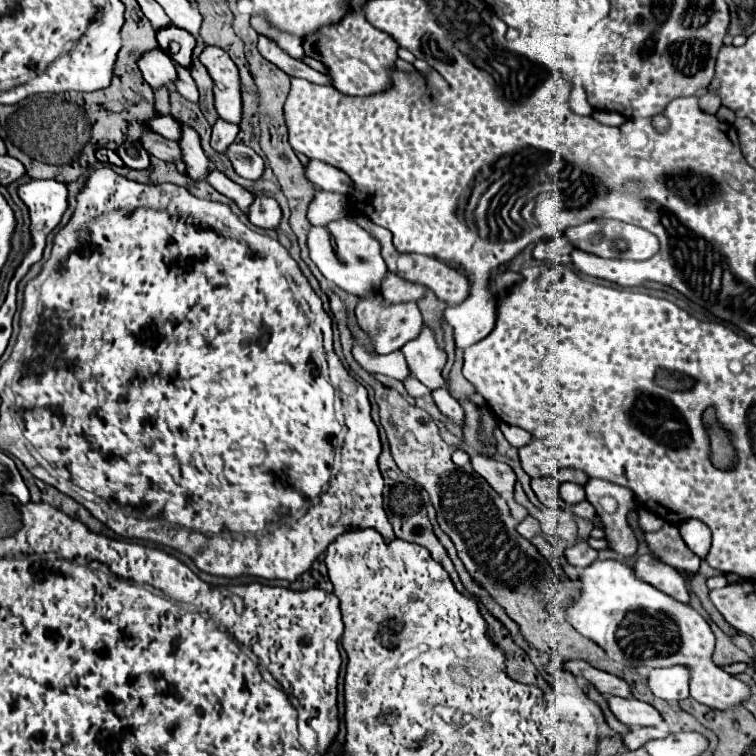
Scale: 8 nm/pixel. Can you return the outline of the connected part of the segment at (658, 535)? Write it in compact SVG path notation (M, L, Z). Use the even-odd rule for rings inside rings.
M666 522L662 530L646 534L646 542L662 562L674 566L676 570L698 572L700 558L694 556L694 552L690 552L690 548L684 544L676 524Z

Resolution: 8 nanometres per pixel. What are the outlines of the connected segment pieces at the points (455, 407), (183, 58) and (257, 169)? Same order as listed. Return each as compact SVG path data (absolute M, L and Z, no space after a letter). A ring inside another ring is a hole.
M446 388L434 390L434 392L432 392L432 398L434 398L434 402L438 404L438 408L440 408L448 418L452 418L452 420L458 422L458 424L464 424L464 410L462 410L460 404L448 394Z
M172 26L158 32L158 44L180 66L192 68L192 50L196 48L194 36L190 36L188 32L182 32L182 28Z
M232 144L226 150L226 156L232 160L234 170L246 180L260 180L264 174L264 160L244 144Z

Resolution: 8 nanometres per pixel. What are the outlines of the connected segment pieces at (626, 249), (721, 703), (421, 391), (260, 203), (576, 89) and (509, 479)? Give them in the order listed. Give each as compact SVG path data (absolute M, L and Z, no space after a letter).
M592 220L580 226L572 226L566 228L564 236L572 242L574 248L602 256L602 258L626 258L626 260L648 260L652 258L658 250L660 250L660 242L658 238L640 228L640 226L632 226L626 222L618 222L618 220Z
M596 560L580 574L580 580L582 596L564 612L566 620L582 636L600 644L612 660L626 666L648 668L684 664L692 672L690 696L716 710L740 706L752 696L746 682L712 662L714 634L708 622L690 604L678 602L640 580L634 568L620 560Z
M408 376L408 378L404 380L404 386L406 386L408 394L410 394L410 396L414 396L414 398L428 396L428 388L426 388L418 378L414 378L414 376Z
M256 196L254 204L250 206L248 218L254 226L264 230L276 230L282 220L282 210L274 198L268 196Z
M580 78L574 80L572 84L572 92L570 92L570 108L576 112L576 114L582 114L582 116L590 116L592 114L592 108L586 100L586 92L582 88L582 82Z
M482 454L472 456L470 464L472 464L472 468L474 468L484 480L488 480L488 484L490 484L498 494L514 492L516 474L514 474L514 470L512 470L508 464L498 462L498 460L494 460L494 458L488 458L488 456L482 456Z

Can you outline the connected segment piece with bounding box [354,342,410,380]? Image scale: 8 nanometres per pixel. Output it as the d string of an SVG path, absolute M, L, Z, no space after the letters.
M354 342L354 358L360 362L362 368L370 370L372 374L386 374L396 380L404 380L410 374L408 364L400 350L386 356L372 356L372 354L366 354L366 350L358 342Z

